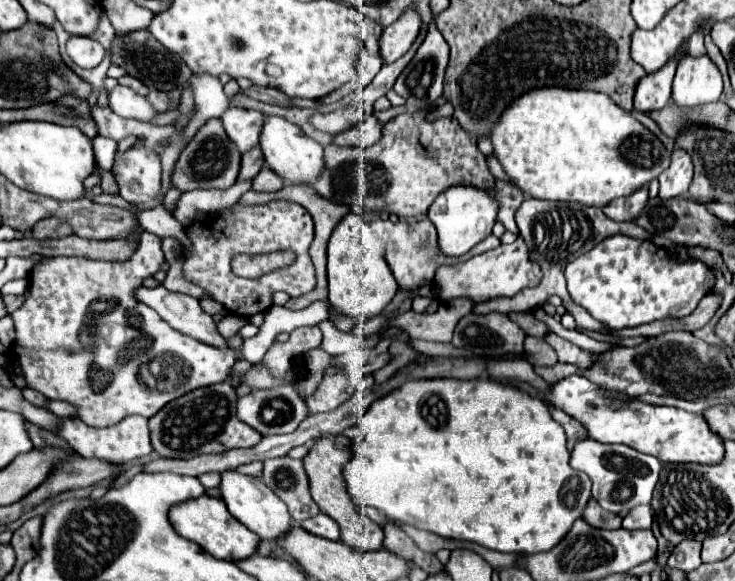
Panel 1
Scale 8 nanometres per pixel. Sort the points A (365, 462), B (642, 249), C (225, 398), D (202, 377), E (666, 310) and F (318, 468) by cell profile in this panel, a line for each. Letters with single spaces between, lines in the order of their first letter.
A
B E
C
D
F

